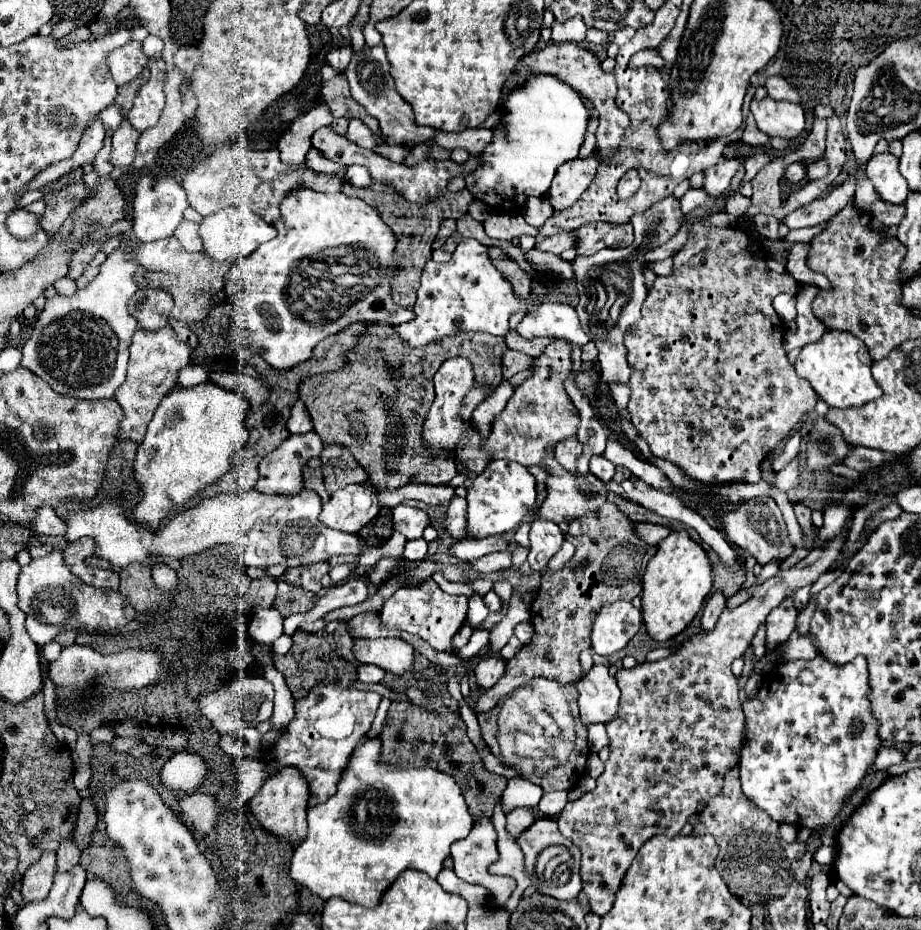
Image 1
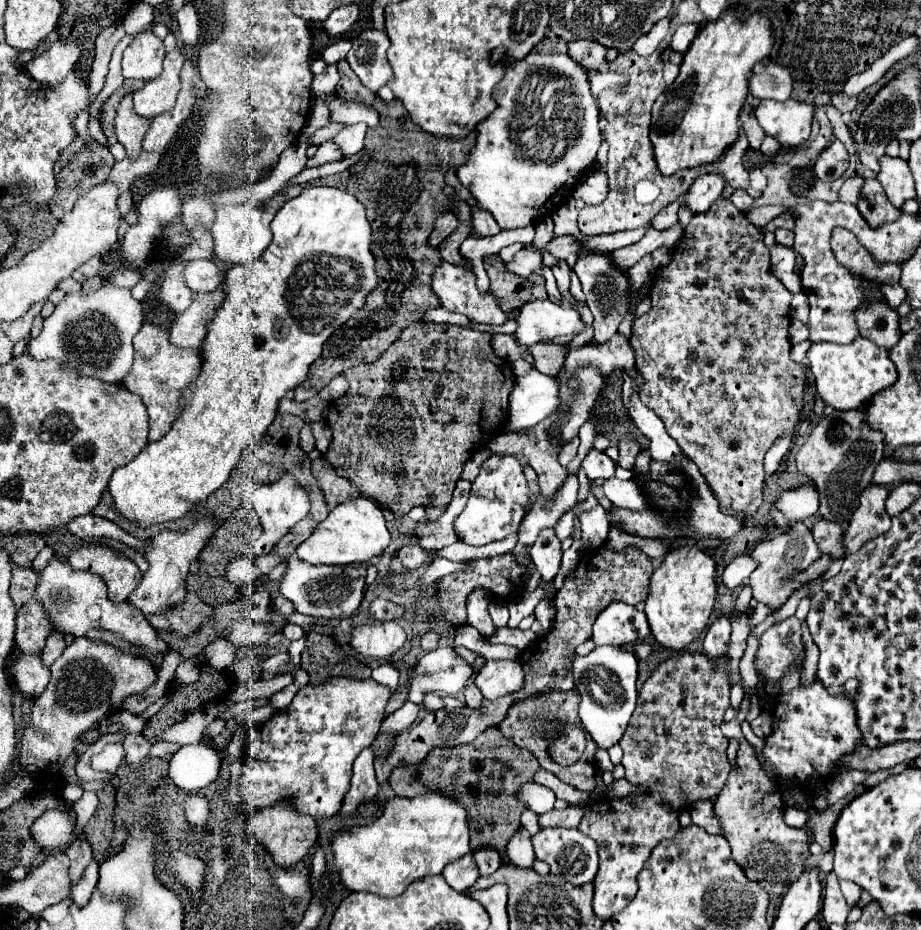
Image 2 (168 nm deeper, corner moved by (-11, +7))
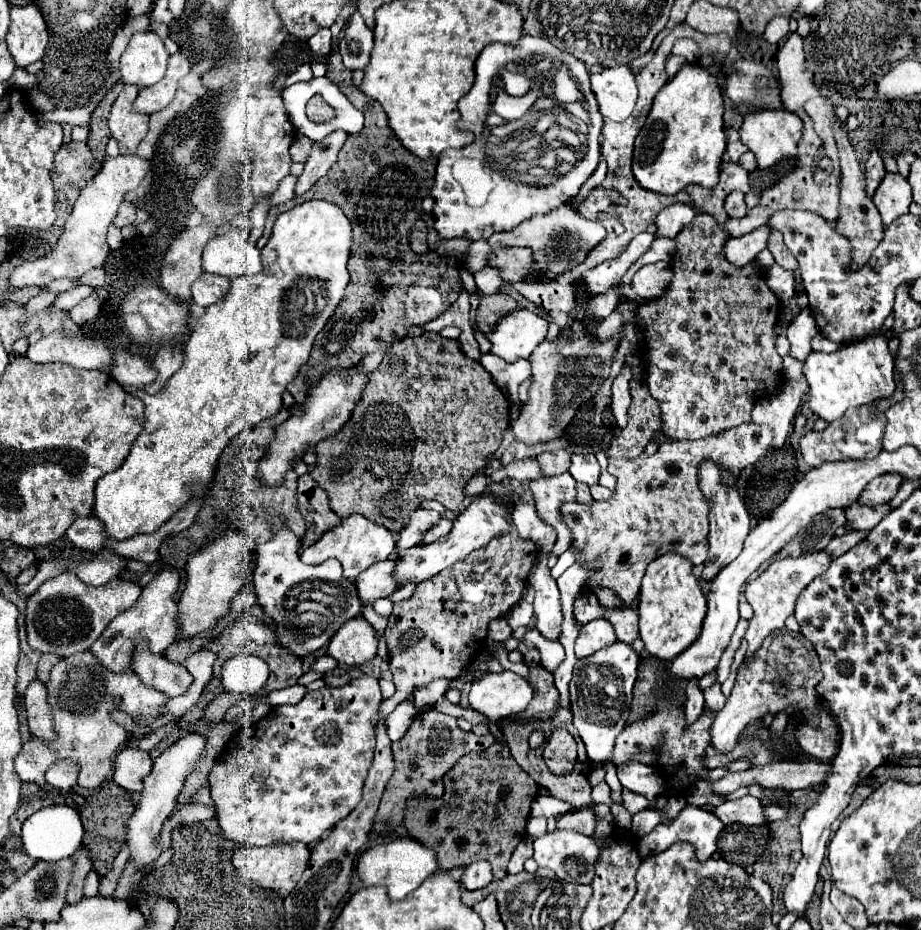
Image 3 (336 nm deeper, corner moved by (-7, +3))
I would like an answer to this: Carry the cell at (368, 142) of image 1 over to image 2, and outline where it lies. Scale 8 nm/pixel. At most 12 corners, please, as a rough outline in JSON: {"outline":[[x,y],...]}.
{"outline":[[366,125],[344,127],[332,141],[342,159],[364,147]]}

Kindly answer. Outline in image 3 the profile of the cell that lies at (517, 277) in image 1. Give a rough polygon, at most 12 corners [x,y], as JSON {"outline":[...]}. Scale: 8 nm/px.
{"outline":[[506,293],[480,299],[476,323],[484,333],[518,307]]}

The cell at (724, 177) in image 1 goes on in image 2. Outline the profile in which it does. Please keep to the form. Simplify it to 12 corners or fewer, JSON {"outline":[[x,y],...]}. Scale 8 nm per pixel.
{"outline":[[700,175],[680,205],[704,213],[722,195],[722,175]]}

